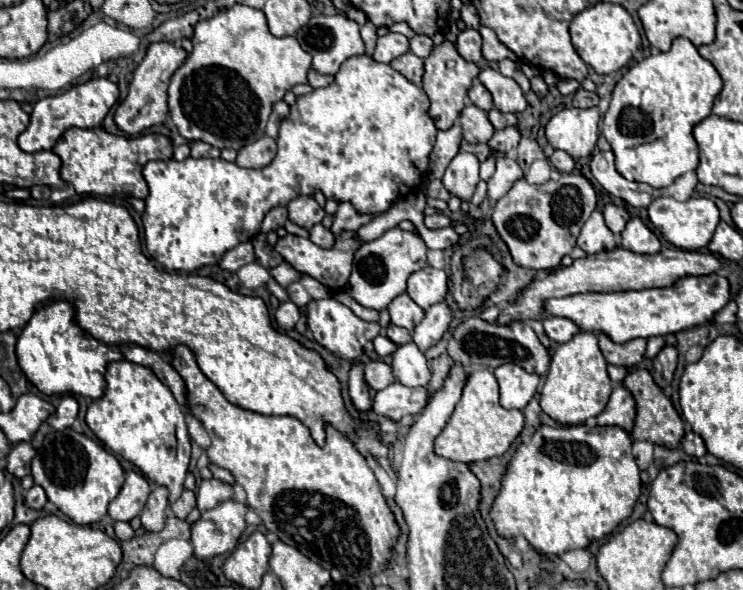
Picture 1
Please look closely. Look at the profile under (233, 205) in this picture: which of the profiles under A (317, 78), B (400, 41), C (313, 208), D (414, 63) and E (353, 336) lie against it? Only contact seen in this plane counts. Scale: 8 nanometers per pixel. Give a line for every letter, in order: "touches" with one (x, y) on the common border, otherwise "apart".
A: touches (327, 85)
B: touches (379, 62)
C: touches (298, 195)
D: touches (403, 75)
E: apart

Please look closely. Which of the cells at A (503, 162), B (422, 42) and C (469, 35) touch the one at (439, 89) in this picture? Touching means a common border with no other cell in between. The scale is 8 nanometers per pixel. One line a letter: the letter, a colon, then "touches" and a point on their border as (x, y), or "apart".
A: apart
B: touches (429, 53)
C: touches (463, 57)

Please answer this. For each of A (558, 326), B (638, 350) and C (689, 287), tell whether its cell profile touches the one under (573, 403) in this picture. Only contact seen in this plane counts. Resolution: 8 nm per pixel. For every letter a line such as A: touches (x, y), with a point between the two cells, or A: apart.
A: touches (569, 339)
B: touches (600, 350)
C: touches (589, 330)

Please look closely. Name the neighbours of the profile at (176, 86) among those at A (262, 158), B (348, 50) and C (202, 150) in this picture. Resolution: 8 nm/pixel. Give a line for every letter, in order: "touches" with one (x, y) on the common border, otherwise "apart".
A: touches (251, 142)
B: touches (304, 50)
C: touches (207, 143)

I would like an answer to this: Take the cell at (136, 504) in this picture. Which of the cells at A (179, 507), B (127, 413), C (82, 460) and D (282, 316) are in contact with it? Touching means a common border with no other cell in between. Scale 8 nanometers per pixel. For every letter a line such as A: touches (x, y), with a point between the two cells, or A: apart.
A: apart
B: touches (147, 478)
C: touches (117, 495)
D: apart

